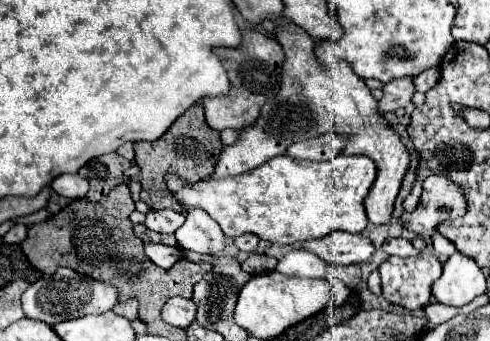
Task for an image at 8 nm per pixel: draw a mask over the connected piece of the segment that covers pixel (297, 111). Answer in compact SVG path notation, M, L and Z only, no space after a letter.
M275 18L275 22L279 24L277 28L277 38L279 44L285 50L285 64L283 64L283 84L279 94L275 96L275 100L267 102L261 108L261 118L251 126L241 130L239 140L233 146L223 148L221 158L217 162L217 168L213 170L211 176L207 178L227 178L227 176L237 176L237 174L245 174L247 170L255 170L259 168L263 162L285 154L285 150L299 140L309 140L315 136L323 136L325 132L339 132L341 136L347 136L347 144L341 150L341 154L365 154L371 160L375 160L377 164L377 178L369 190L369 194L365 196L365 212L371 224L375 226L387 226L391 222L391 214L393 214L393 204L395 198L401 190L401 182L411 166L411 154L405 148L405 144L401 142L399 134L391 128L391 124L385 120L385 116L379 112L377 108L377 100L371 96L371 90L365 86L363 78L359 78L353 68L349 68L349 64L345 64L345 60L337 62L337 70L325 68L317 56L315 56L315 40L297 24L291 24L287 18Z

